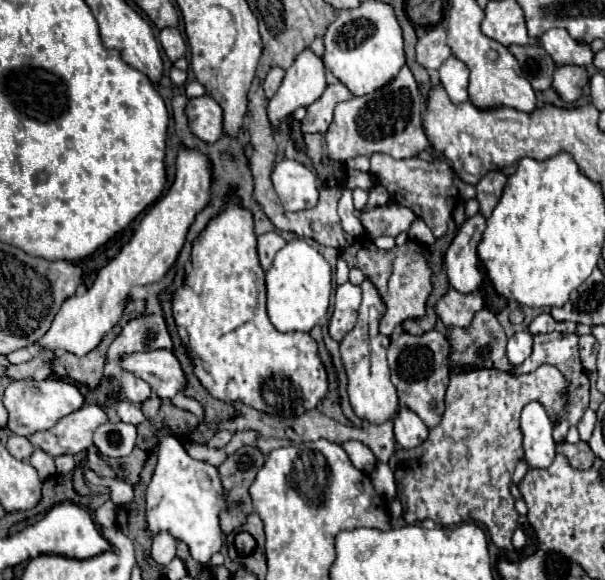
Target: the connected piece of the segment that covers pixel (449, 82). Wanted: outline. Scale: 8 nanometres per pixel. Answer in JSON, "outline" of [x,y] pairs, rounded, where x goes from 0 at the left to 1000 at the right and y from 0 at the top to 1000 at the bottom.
{"outline":[[[744,97],[724,121],[727,128],[727,141],[734,148],[734,155],[740,159],[744,172],[750,179],[760,179],[760,176],[770,176],[774,172],[774,117],[770,110],[764,110],[757,100]]]}

